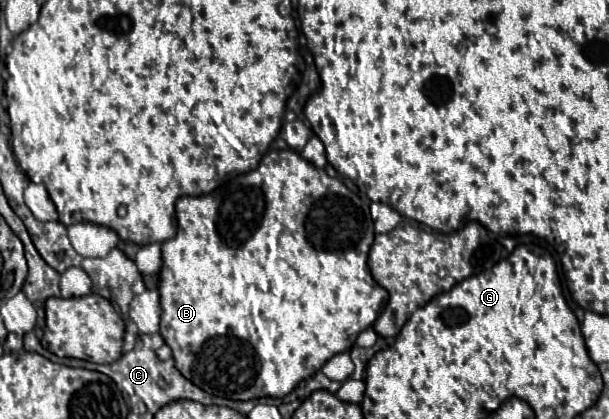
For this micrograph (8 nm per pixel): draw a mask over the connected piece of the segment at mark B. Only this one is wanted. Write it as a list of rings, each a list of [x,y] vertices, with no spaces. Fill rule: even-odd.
[[[271,148],[259,162],[259,166],[247,174],[241,174],[223,186],[205,196],[183,196],[177,200],[177,234],[175,238],[161,244],[161,274],[157,290],[161,294],[161,336],[167,346],[173,350],[175,368],[191,380],[195,386],[213,396],[225,396],[231,400],[251,400],[251,398],[283,398],[287,396],[301,380],[309,378],[321,366],[339,352],[347,352],[357,336],[373,326],[373,322],[383,312],[389,294],[379,286],[367,266],[367,252],[373,244],[375,230],[369,214],[369,204],[363,202],[355,192],[351,192],[341,180],[327,176],[325,170],[315,168],[311,162],[301,158],[295,150]]]

